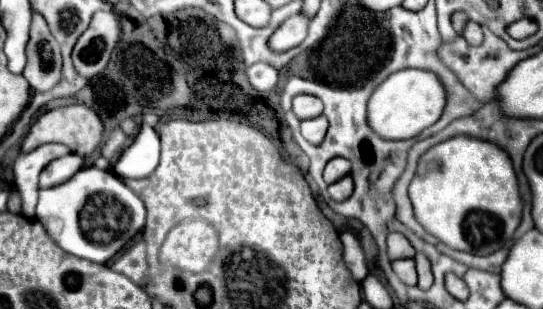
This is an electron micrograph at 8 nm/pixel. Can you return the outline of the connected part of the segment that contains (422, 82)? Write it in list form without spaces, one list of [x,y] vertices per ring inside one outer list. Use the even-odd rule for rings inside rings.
[[[402,69],[386,77],[368,99],[368,125],[382,139],[412,139],[426,127],[434,125],[446,105],[446,93],[434,73],[422,69]]]

